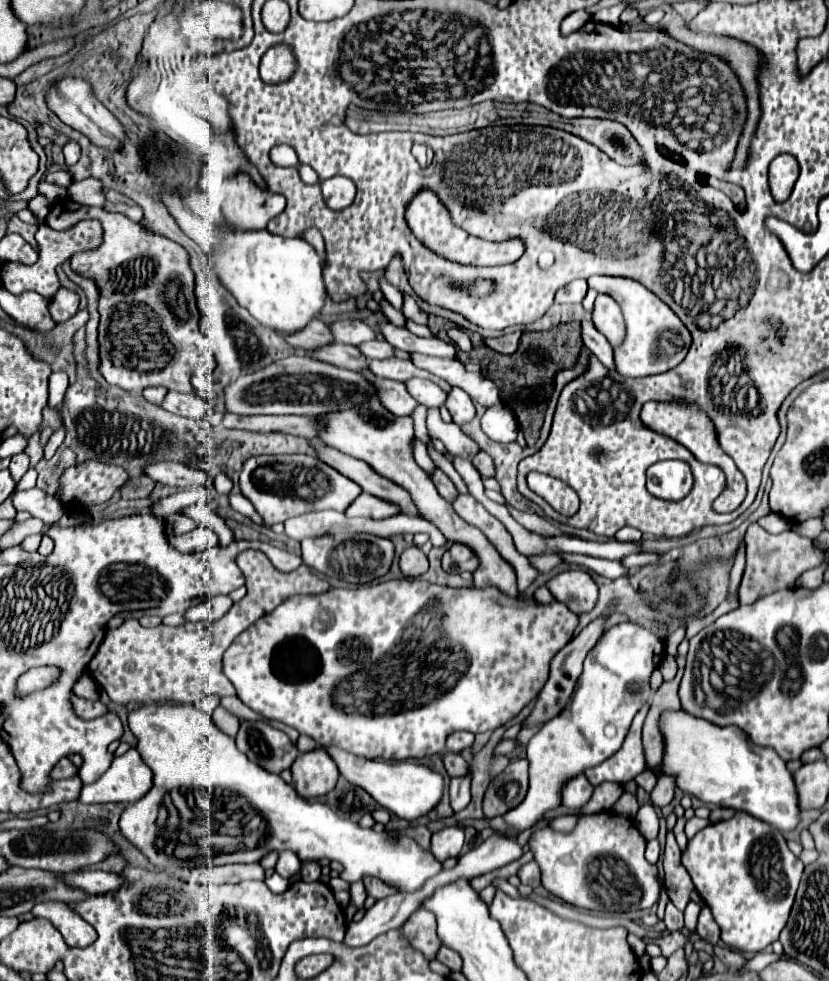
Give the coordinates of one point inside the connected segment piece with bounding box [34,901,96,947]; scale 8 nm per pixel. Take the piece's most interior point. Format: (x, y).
(76, 933)

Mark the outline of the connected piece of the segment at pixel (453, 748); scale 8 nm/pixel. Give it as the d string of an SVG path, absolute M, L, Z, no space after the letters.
M456 731L456 733L452 733L452 735L448 737L446 749L448 749L450 753L460 753L460 751L464 751L466 747L470 747L472 743L474 743L474 735L472 735L472 733Z

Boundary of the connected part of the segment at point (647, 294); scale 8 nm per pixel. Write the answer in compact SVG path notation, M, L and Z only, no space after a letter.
M590 277L588 287L596 289L598 293L610 295L622 307L626 335L624 341L614 347L614 365L624 377L646 377L664 373L684 359L692 343L690 331L676 317L676 313L642 283L626 277Z

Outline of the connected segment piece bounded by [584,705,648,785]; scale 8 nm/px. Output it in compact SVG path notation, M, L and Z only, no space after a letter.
M644 705L636 713L630 733L626 735L624 745L620 747L618 753L614 753L610 759L606 759L604 763L600 763L584 773L592 785L600 785L604 781L616 781L622 785L622 783L632 781L636 775L640 775L646 769L642 741L640 741L642 723L646 719L646 713L648 713L648 705Z

